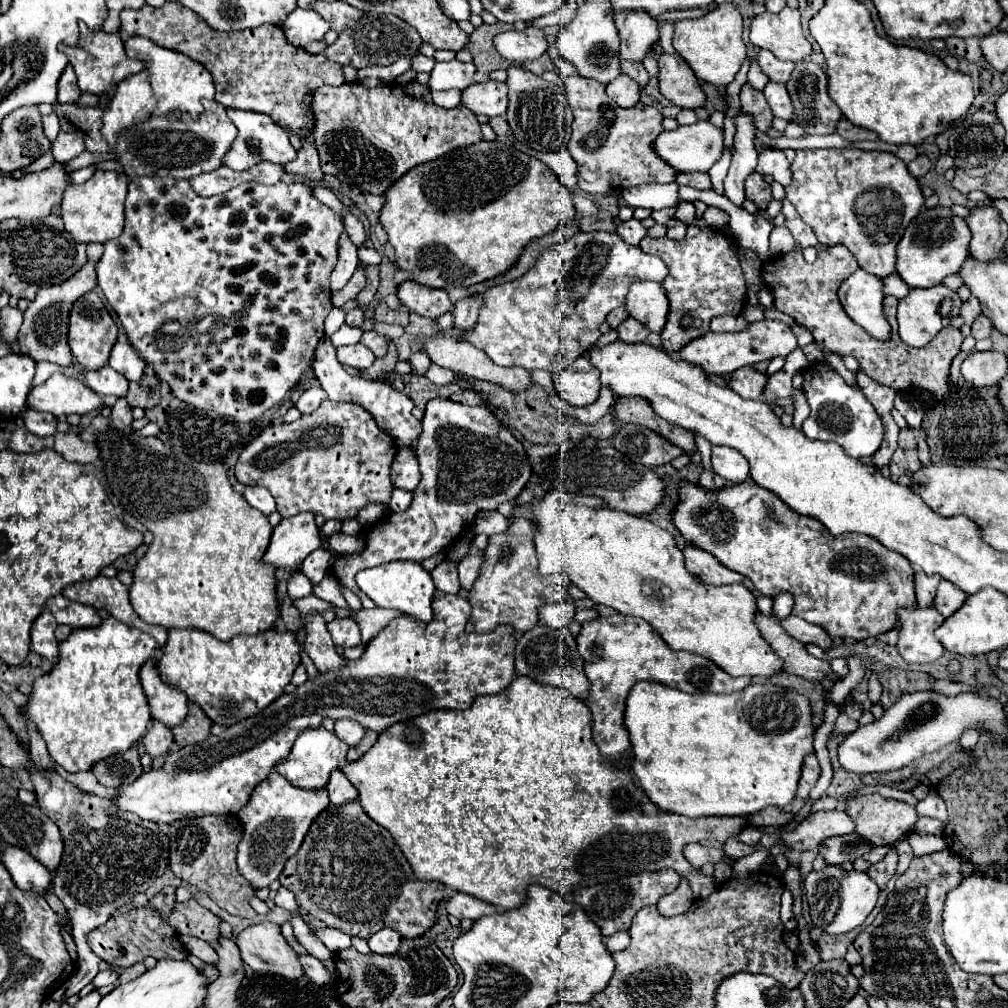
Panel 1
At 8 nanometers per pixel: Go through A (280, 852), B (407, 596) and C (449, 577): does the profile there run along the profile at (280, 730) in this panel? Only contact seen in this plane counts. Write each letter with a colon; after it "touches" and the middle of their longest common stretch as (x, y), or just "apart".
A: touches (254, 789)
B: touches (421, 620)
C: touches (446, 593)

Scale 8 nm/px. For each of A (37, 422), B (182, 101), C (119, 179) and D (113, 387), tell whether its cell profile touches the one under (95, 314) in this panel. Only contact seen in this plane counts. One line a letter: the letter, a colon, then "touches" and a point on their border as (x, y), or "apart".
A: apart
B: apart
C: apart
D: touches (96, 369)

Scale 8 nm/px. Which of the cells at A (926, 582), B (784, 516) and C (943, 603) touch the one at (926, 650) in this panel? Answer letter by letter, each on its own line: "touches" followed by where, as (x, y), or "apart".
A: touches (924, 606)
B: touches (899, 608)
C: touches (939, 612)

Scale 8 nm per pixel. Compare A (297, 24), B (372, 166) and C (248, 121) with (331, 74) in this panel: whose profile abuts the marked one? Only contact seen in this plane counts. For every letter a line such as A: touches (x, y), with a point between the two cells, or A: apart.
A: touches (287, 39)
B: touches (329, 84)
C: touches (263, 113)

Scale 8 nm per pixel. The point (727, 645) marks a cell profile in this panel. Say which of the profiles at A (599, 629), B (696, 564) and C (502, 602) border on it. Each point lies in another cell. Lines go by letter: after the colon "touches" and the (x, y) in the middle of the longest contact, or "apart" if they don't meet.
A: touches (682, 650)
B: touches (704, 581)
C: touches (535, 549)

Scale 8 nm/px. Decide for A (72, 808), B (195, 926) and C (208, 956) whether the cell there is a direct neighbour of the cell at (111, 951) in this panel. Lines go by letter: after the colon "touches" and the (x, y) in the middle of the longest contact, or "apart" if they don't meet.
A: touches (91, 931)
B: touches (168, 923)
C: touches (183, 944)

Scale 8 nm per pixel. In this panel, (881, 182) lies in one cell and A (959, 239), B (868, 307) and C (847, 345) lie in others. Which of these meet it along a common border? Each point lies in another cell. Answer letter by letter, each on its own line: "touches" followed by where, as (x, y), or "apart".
A: touches (901, 237)
B: touches (869, 272)
C: touches (847, 249)

